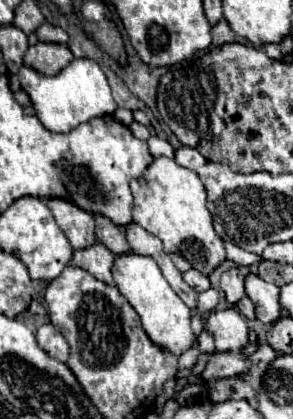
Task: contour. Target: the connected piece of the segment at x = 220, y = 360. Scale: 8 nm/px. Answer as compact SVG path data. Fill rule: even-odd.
M261 343L257 351L253 353L245 353L245 351L225 351L225 353L215 353L205 371L199 375L201 381L213 381L213 379L221 379L221 377L233 377L233 375L241 375L241 373L247 373L251 371L253 365L257 363L269 363L277 353L267 345L267 343Z

